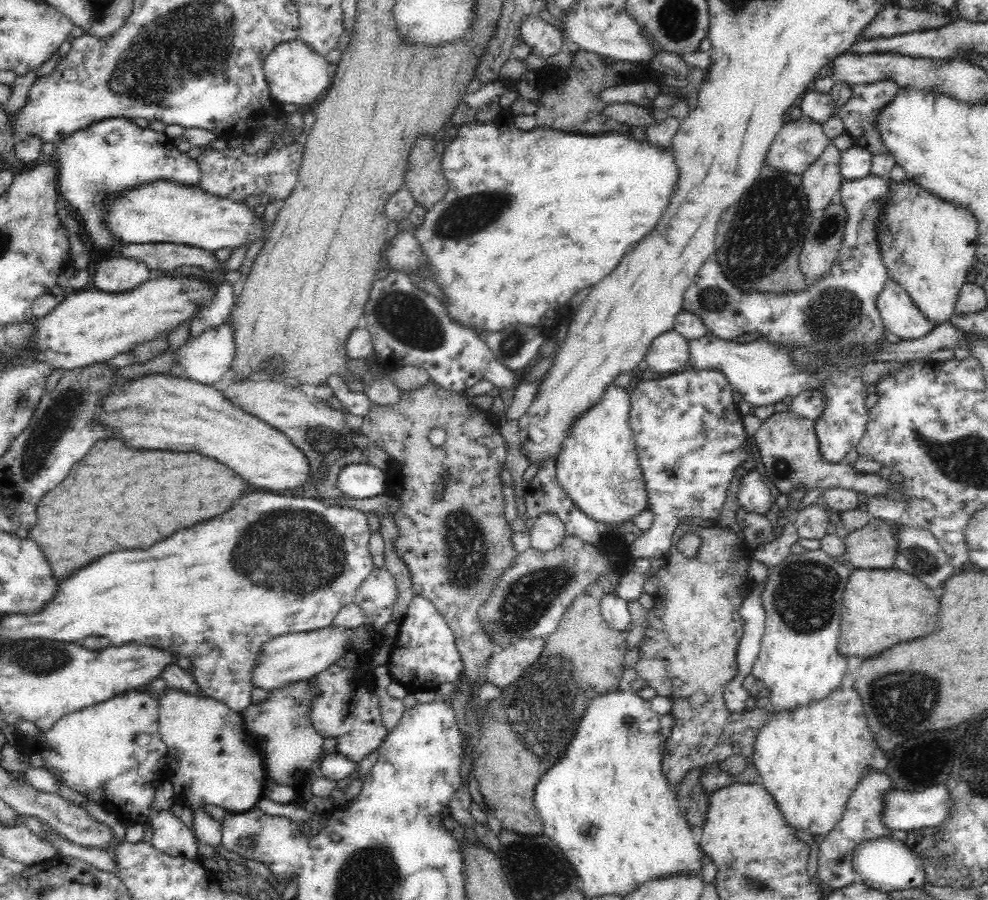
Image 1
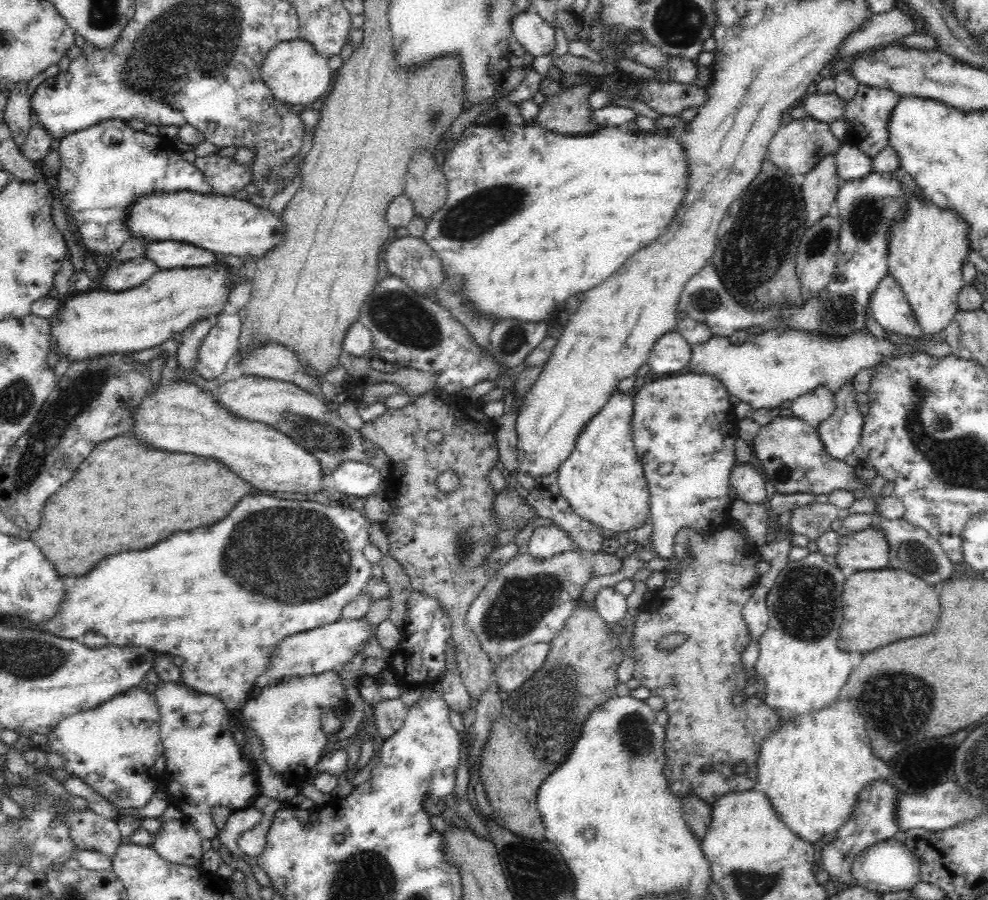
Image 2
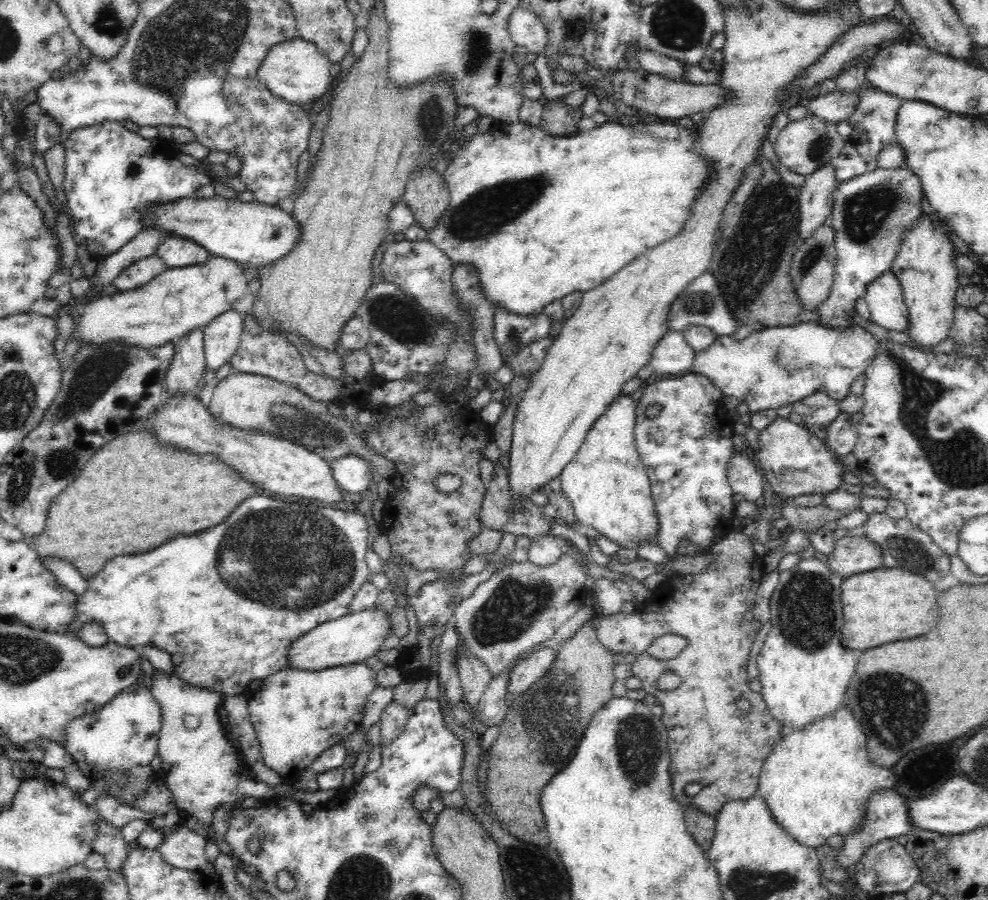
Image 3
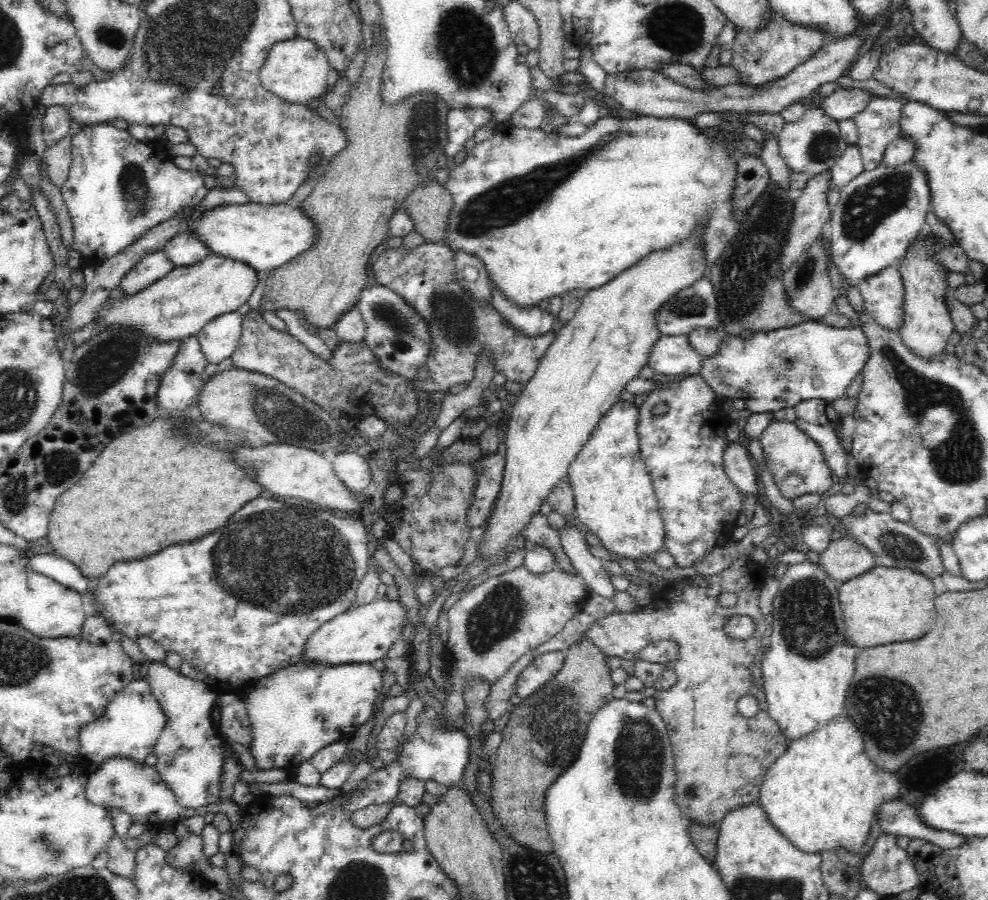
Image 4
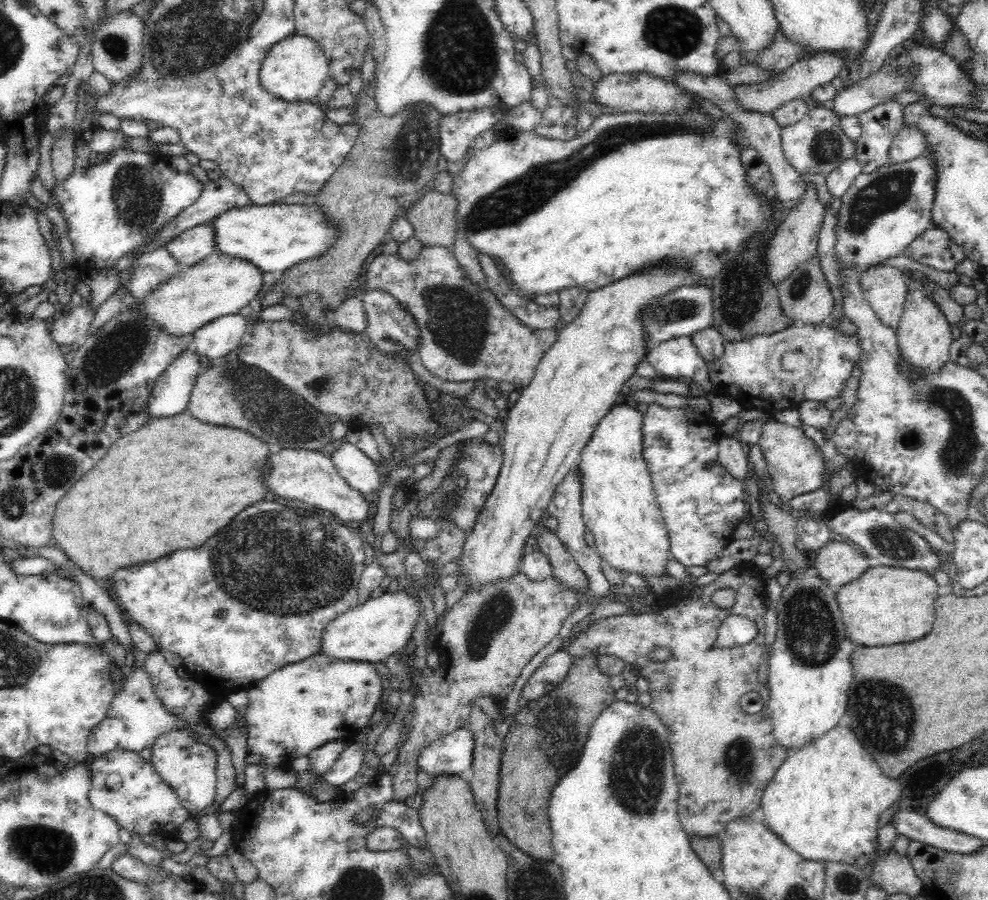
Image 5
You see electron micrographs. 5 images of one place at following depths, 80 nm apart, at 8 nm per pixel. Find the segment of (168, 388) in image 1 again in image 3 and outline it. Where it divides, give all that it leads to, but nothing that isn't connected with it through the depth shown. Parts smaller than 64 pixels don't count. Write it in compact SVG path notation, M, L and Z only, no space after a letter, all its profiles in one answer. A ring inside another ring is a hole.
M198 394L167 399L161 411L151 420L151 430L168 444L194 454L216 454L226 464L236 468L244 480L256 484L258 488L270 490L284 496L314 498L320 502L342 502L342 490L334 480L330 463L317 453L293 444L293 441L280 439L256 431L242 431L214 419Z

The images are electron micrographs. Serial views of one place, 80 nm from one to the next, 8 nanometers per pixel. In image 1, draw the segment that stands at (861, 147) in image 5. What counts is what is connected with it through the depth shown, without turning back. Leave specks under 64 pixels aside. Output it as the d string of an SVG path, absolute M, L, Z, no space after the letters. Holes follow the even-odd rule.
M888 79L853 88L852 96L839 108L837 116L843 120L845 132L854 145L864 147L873 155L887 151L877 131L877 116L897 97L898 91L898 85Z

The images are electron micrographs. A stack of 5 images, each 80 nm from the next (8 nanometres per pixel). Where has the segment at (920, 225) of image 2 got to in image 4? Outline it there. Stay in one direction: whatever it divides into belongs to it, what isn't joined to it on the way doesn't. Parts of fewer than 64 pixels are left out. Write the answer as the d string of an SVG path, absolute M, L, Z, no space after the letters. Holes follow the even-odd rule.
M927 229L922 232L917 240L912 242L905 256L896 264L905 288L903 324L897 332L902 343L916 357L933 361L938 355L950 350L948 341L955 328L949 316L946 301L944 301L944 294L947 293L944 274L949 270L932 261L933 256L929 254L929 242L925 240Z

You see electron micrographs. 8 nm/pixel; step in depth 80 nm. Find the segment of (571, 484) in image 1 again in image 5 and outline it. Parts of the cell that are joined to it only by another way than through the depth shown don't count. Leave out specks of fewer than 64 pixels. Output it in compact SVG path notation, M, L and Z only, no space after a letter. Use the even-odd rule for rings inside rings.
M626 403L611 408L606 416L602 417L579 457L582 516L585 528L588 528L594 536L594 549L606 565L620 572L639 574L643 578L669 576L667 564L672 558L671 544L643 457L642 427L643 414Z

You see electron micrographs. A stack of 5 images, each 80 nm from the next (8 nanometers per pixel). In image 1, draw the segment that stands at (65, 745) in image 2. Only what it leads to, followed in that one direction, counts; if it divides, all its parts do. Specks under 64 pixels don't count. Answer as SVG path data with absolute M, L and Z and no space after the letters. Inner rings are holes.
M139 690L129 691L106 702L64 716L54 724L51 730L41 732L37 740L36 737L20 735L20 738L17 738L17 745L26 756L38 752L46 760L48 770L58 774L55 776L58 783L64 782L72 791L96 801L106 812L115 814L121 823L133 821L141 825L152 826L153 836L150 843L156 850L174 858L194 860L200 857L198 854L199 840L194 830L172 815L169 810L156 812L150 809L156 790L162 784L158 780L160 773L158 759L167 753L167 746L159 735L158 718L159 702L156 695L150 696Z

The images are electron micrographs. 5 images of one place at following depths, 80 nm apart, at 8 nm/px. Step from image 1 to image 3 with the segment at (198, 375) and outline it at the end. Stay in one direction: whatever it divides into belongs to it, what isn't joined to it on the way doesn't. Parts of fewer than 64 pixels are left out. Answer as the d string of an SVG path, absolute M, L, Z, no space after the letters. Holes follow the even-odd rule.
M230 310L211 320L210 324L207 324L202 332L203 351L207 362L205 369L212 368L212 370L217 370L218 372L218 369L224 362L230 362L232 355L238 348L242 332L243 315L235 310Z

